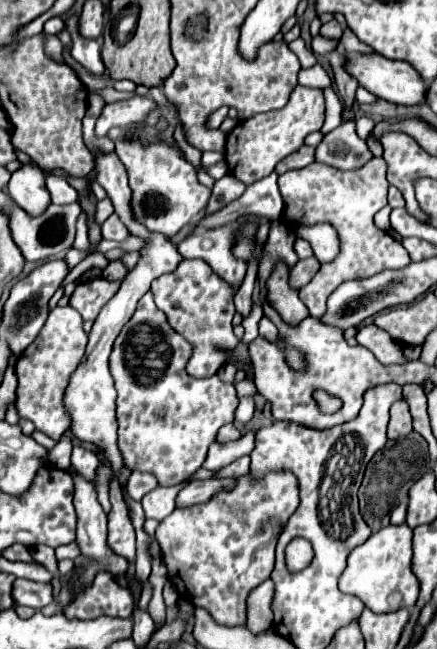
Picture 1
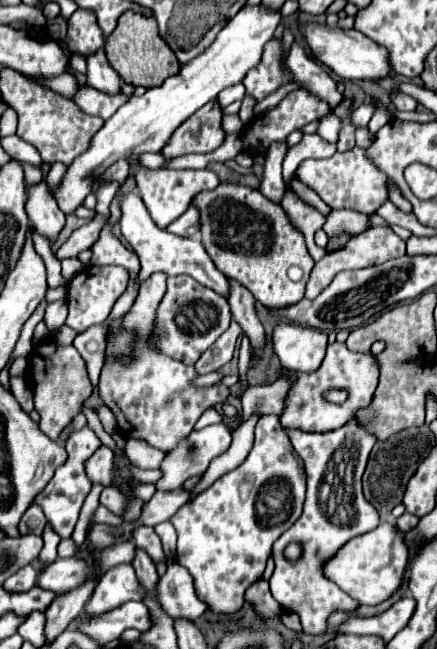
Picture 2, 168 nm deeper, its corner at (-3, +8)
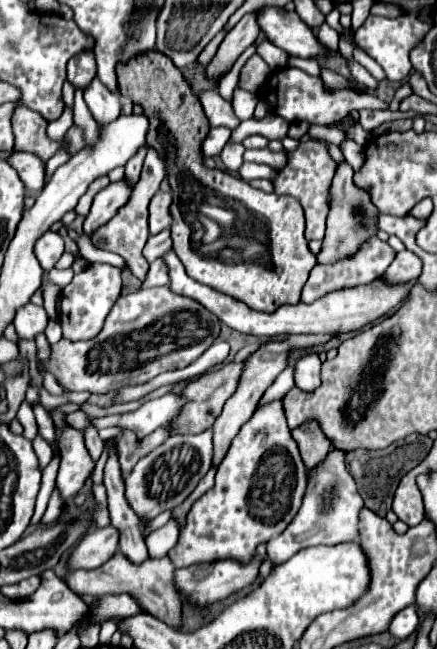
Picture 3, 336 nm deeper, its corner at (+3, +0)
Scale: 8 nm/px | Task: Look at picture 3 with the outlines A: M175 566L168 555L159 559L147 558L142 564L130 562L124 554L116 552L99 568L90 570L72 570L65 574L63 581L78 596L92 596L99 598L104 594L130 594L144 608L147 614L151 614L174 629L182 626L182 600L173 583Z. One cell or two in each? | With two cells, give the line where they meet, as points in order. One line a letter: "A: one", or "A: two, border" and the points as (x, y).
A: one

